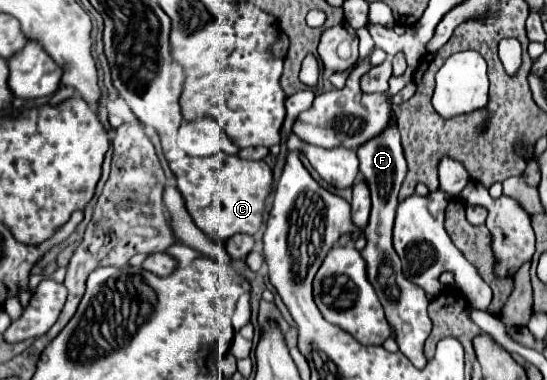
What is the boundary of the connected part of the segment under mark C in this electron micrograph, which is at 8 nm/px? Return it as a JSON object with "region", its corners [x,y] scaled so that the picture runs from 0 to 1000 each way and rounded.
{"region":[[[324,347],[293,353],[291,361],[300,408],[313,426],[309,439],[324,471],[324,497],[335,513],[338,545],[353,571],[353,587],[386,634],[411,645],[415,629],[433,613],[470,618],[484,597],[481,566],[488,555],[488,518],[503,503],[499,445],[484,424],[448,424],[408,397],[346,413],[324,376]]]}

